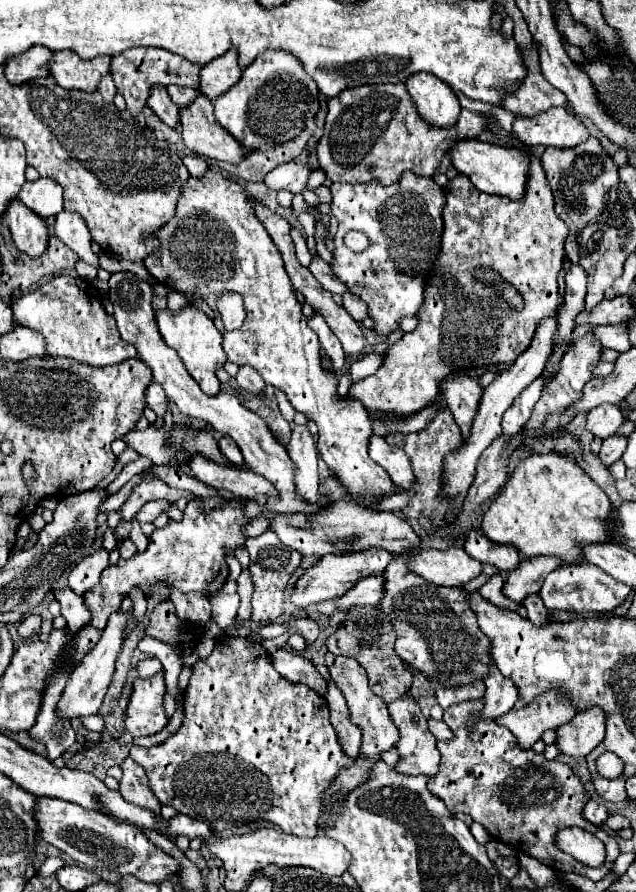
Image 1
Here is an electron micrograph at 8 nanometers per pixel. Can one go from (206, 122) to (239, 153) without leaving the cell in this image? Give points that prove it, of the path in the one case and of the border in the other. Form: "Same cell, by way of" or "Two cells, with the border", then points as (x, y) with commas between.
Same cell, by way of (216, 141)

